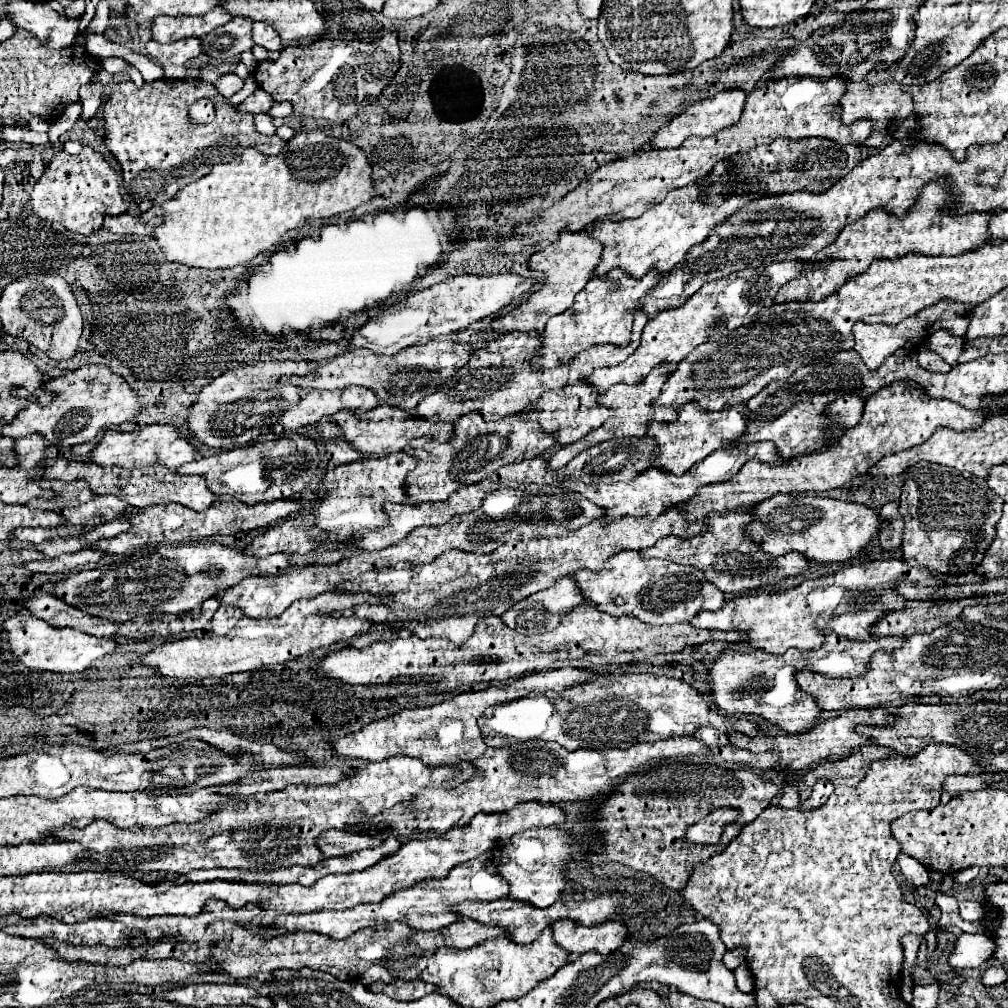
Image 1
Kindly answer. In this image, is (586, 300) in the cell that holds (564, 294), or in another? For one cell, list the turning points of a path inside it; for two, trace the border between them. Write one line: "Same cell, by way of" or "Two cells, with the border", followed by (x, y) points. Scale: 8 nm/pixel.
Two cells, with the border (542, 334), (550, 318), (553, 318), (555, 315), (564, 314), (565, 311), (568, 311), (573, 306), (575, 297), (585, 288), (591, 277)

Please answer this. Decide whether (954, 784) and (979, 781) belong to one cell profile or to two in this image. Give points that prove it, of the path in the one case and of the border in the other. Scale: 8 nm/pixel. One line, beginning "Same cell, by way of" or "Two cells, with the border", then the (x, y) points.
Same cell, by way of (967, 782)

